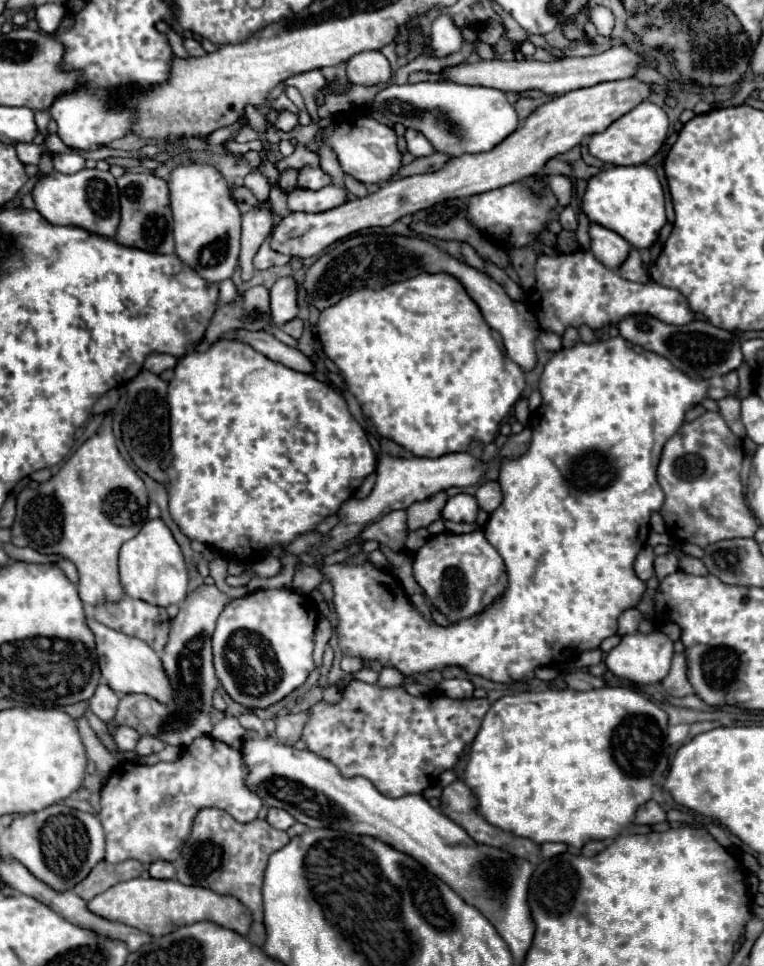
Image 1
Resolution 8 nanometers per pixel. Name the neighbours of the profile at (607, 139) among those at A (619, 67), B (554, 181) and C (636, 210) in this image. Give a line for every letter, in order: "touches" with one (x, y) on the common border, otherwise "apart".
A: apart
B: apart
C: touches (626, 165)

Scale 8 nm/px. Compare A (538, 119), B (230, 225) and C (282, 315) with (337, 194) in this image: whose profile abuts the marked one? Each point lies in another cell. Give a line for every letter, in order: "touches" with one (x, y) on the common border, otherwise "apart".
A: touches (323, 211)
B: apart
C: apart

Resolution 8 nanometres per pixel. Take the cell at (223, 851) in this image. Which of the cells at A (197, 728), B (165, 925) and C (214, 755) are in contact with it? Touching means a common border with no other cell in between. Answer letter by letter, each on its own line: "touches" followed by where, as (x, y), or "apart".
A: apart
B: touches (215, 891)
C: touches (211, 807)

